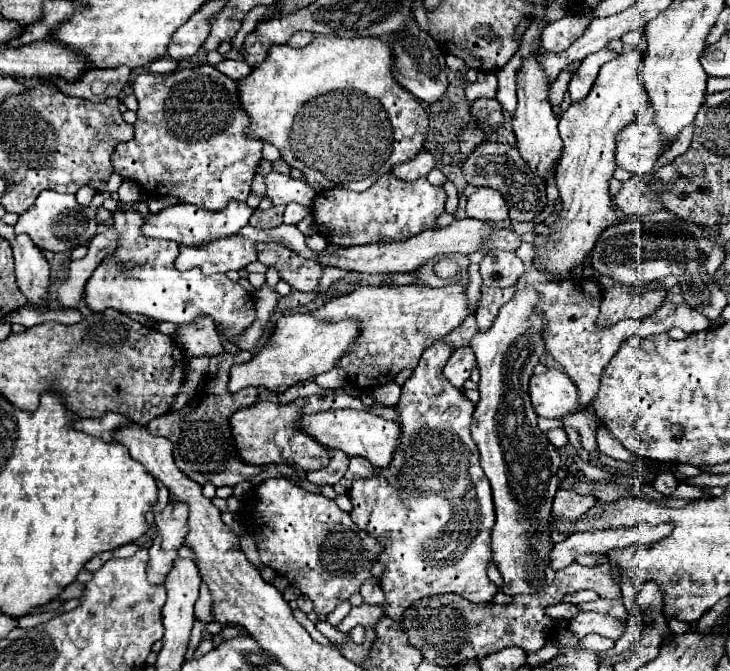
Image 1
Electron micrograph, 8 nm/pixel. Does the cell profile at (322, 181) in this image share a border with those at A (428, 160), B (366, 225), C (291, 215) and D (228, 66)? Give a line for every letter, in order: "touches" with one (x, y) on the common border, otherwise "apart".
A: touches (408, 160)
B: touches (356, 190)
C: apart
D: touches (245, 76)

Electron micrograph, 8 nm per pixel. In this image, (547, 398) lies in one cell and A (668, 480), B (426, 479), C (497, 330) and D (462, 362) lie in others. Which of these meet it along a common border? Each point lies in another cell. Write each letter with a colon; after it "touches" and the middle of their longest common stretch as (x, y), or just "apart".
A: apart
B: apart
C: touches (529, 398)
D: apart

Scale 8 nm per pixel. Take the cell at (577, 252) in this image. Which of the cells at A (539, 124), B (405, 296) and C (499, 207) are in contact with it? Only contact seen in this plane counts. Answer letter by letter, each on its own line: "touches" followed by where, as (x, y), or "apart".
A: touches (561, 149)
B: apart
C: apart

